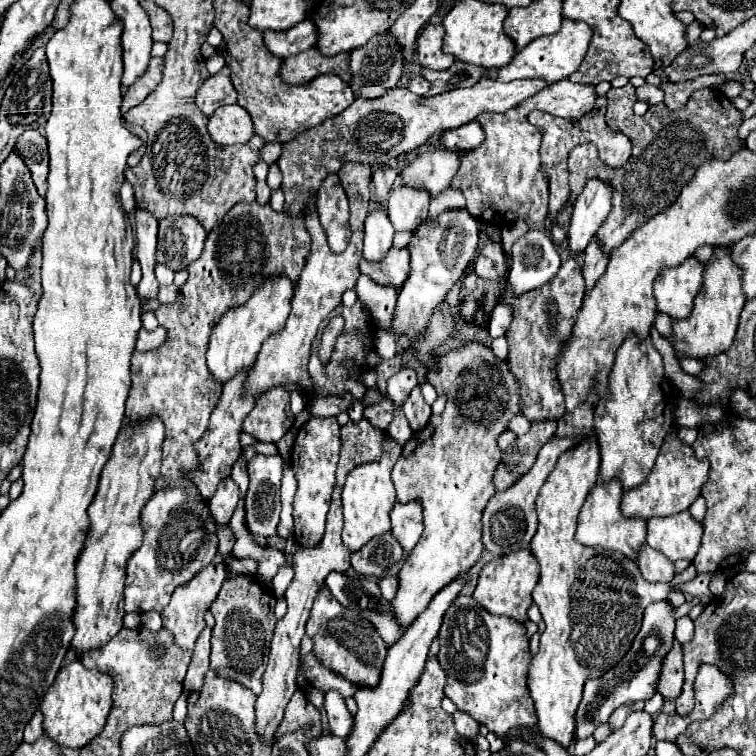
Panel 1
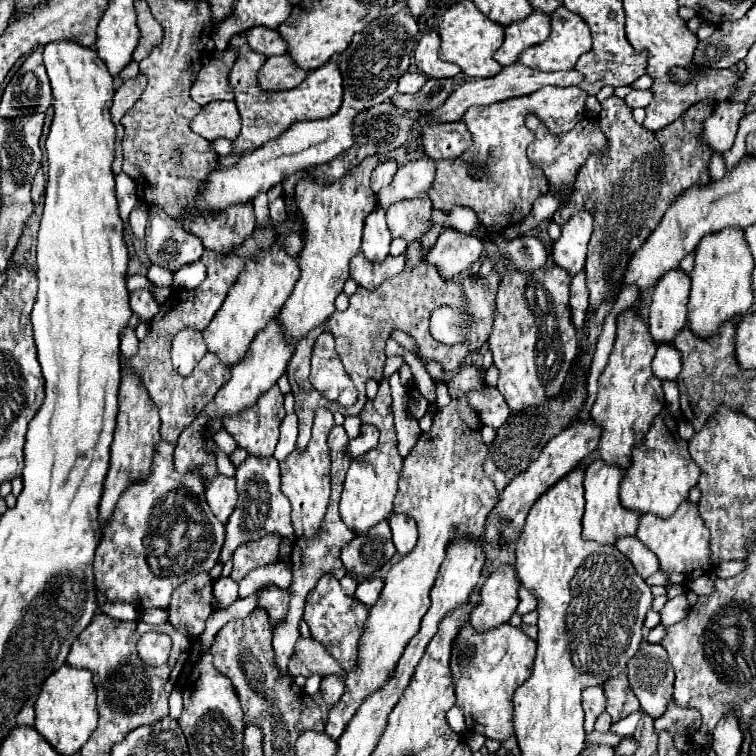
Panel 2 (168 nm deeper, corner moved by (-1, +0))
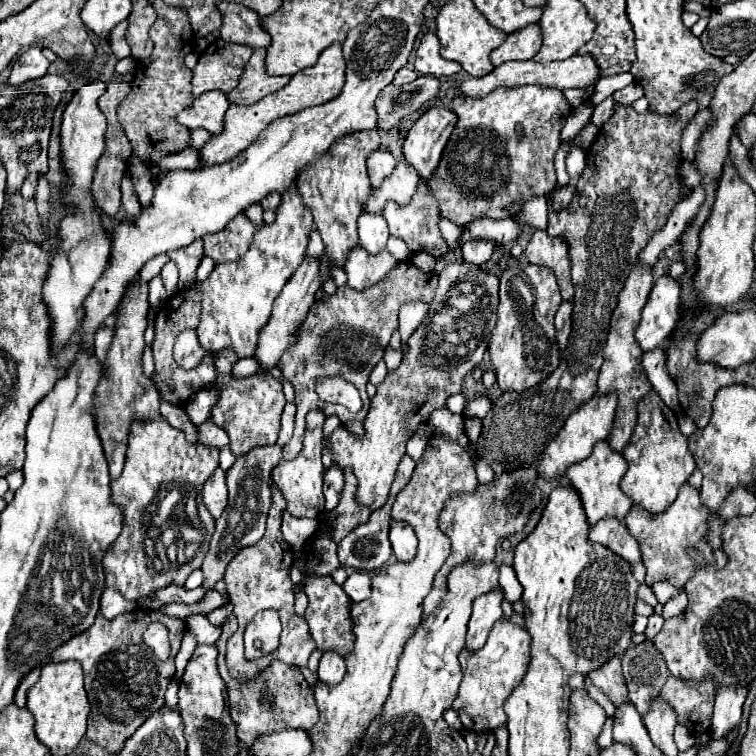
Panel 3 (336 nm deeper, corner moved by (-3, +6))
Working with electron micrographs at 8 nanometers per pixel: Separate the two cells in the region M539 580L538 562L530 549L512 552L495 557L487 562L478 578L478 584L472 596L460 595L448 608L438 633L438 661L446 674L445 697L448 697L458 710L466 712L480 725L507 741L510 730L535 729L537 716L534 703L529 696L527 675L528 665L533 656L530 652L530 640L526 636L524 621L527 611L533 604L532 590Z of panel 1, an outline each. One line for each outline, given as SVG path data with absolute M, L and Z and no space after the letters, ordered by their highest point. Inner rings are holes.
M530 549L521 552L512 552L502 557L495 557L487 562L478 578L478 584L472 594L472 598L492 614L505 616L522 623L528 619L527 611L533 604L532 590L539 580L538 562Z
M460 595L448 608L438 633L438 661L446 674L445 697L448 697L458 710L466 712L480 725L507 741L510 730L535 729L537 716L534 703L529 696L527 675L528 665L533 656L530 652L530 640L526 636L524 623L496 616L484 610L472 596Z

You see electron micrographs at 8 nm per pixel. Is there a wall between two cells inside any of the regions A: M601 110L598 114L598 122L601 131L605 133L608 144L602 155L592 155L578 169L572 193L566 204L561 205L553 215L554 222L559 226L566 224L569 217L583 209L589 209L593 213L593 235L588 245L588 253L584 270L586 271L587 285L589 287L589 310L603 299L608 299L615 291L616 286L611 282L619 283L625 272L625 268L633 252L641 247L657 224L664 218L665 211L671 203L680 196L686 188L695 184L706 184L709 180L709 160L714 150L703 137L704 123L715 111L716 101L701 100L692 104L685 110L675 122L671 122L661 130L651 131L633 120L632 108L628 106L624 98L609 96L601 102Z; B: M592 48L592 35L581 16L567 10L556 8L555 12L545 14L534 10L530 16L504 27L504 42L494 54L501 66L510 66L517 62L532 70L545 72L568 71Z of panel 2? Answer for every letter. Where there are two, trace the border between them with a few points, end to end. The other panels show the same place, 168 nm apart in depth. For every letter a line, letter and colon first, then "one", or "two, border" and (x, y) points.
A: one
B: two, border (550, 15), (550, 33), (539, 43), (527, 47), (518, 56), (517, 61)

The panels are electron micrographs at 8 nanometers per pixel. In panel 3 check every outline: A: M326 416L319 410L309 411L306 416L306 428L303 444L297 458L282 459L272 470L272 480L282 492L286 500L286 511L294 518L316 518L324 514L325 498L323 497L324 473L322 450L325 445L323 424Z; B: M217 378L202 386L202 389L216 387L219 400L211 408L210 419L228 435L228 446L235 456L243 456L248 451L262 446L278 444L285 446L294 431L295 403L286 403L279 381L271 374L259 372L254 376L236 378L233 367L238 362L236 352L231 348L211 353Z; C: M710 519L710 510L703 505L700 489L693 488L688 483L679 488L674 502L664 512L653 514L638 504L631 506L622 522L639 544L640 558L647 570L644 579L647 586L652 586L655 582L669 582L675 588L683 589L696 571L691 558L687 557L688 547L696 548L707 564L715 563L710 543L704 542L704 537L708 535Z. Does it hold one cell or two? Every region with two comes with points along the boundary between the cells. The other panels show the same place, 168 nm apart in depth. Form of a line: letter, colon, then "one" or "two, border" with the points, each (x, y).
A: one
B: two, border (285, 402), (282, 407), (276, 442)
C: one

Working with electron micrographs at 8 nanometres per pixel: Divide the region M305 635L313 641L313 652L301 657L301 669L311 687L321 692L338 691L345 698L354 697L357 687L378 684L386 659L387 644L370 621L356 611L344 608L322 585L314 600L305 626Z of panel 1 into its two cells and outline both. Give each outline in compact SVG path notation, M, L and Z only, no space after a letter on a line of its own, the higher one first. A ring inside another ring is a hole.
M322 585L314 600L305 626L305 635L313 641L313 652L320 662L343 676L357 687L373 687L378 684L386 659L387 644L370 621L356 611L344 608L327 588Z
M314 652L301 657L301 667L304 677L311 687L318 688L321 692L338 691L345 698L354 697L357 686L346 680L333 669L320 662Z

